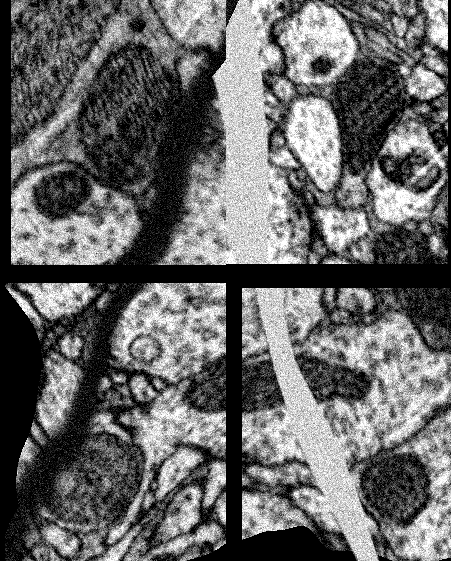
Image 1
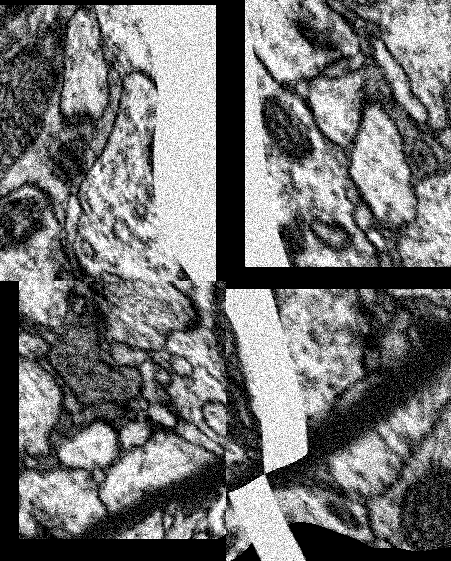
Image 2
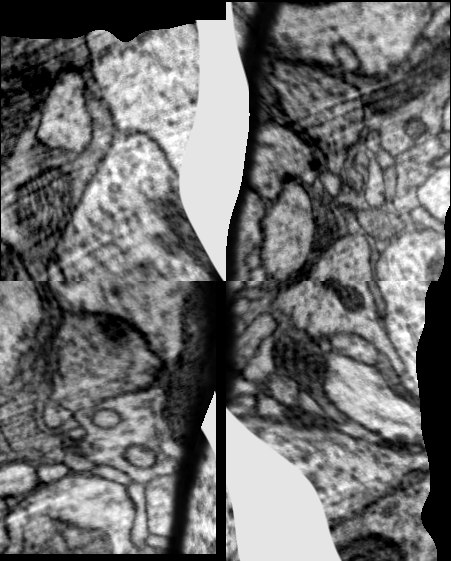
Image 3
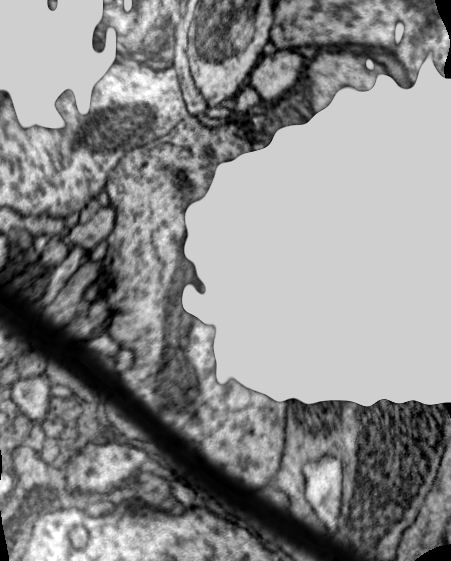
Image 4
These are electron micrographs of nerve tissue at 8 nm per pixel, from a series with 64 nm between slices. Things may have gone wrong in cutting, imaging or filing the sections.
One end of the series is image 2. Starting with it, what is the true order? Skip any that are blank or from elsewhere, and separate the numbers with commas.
2, 3, 4, 1

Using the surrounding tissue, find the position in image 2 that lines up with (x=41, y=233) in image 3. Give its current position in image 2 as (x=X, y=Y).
(x=65, y=186)

